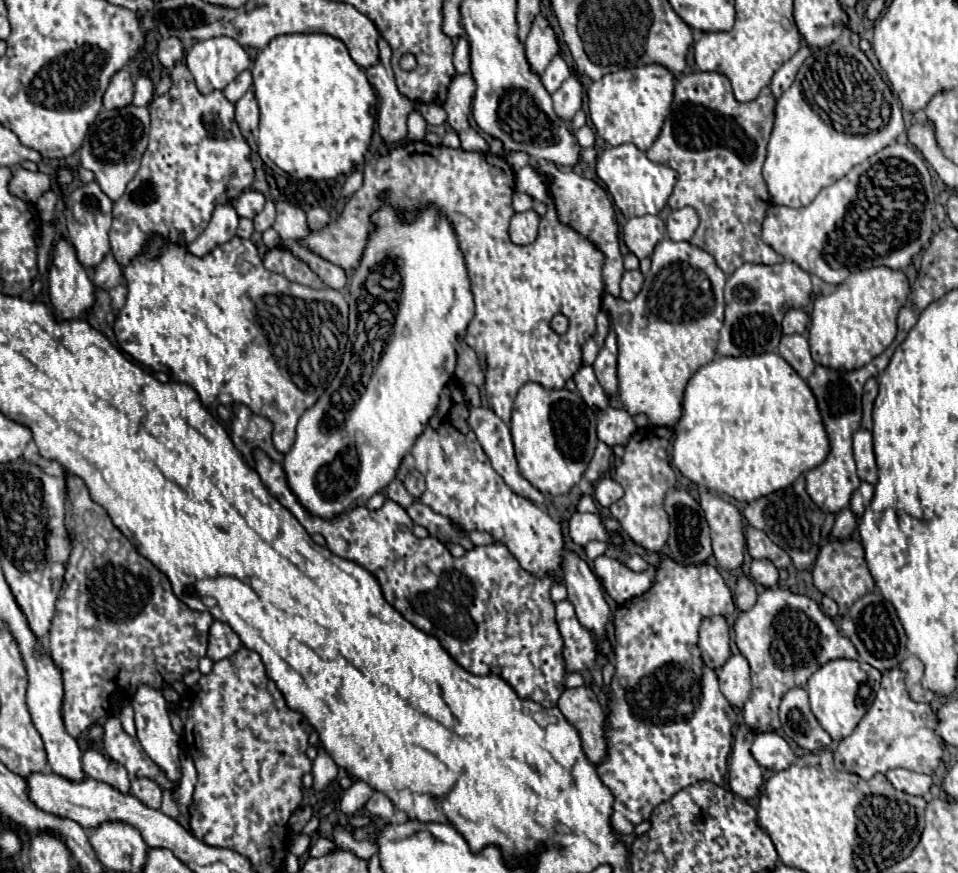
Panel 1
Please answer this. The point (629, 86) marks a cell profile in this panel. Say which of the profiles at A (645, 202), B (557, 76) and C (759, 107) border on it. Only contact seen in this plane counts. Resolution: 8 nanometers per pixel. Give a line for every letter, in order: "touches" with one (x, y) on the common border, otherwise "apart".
A: touches (626, 143)
B: apart
C: touches (666, 117)

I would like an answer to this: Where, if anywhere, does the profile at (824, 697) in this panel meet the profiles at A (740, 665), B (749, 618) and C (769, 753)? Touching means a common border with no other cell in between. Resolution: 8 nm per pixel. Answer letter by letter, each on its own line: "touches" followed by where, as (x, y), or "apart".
A: apart
B: touches (828, 661)
C: apart

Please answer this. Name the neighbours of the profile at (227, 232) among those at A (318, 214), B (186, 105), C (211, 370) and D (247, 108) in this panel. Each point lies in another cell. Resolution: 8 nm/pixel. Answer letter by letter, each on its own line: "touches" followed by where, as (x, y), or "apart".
A: apart
B: touches (209, 221)
C: touches (195, 255)
D: apart

